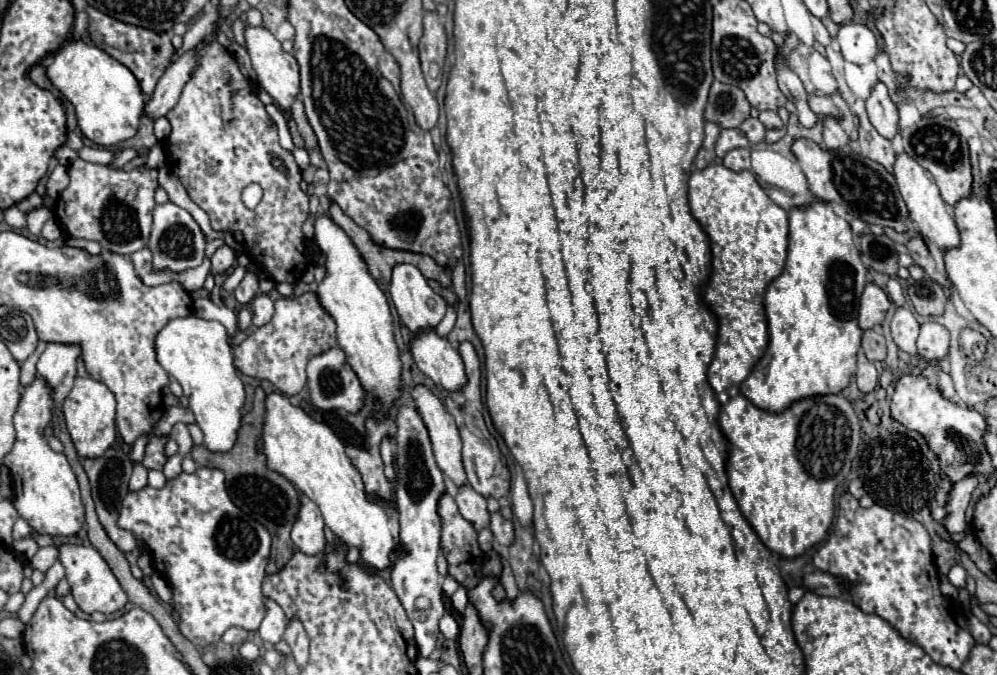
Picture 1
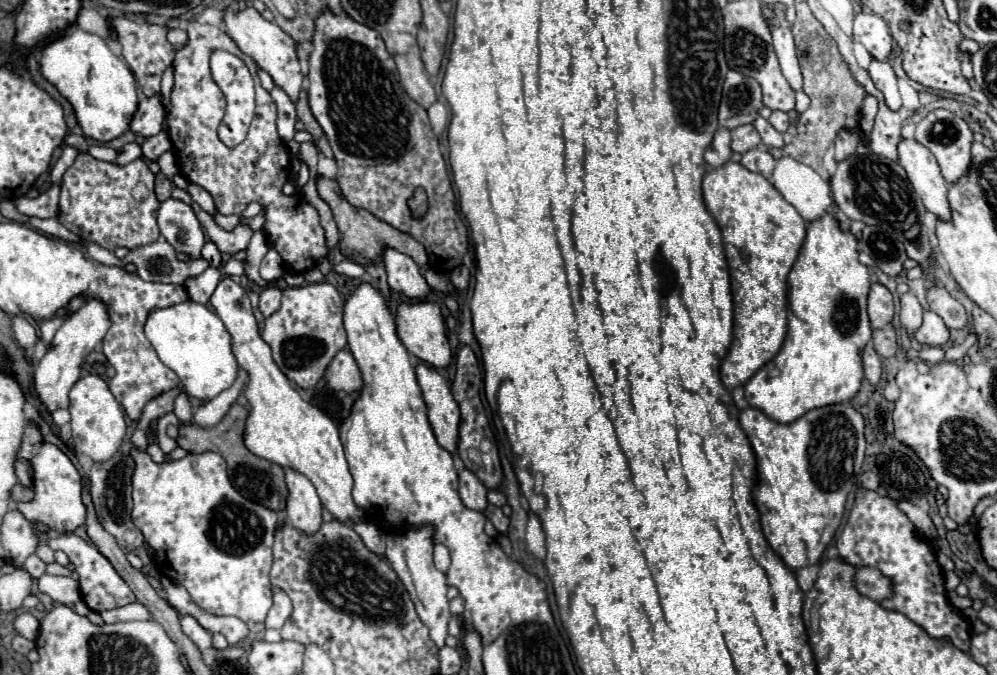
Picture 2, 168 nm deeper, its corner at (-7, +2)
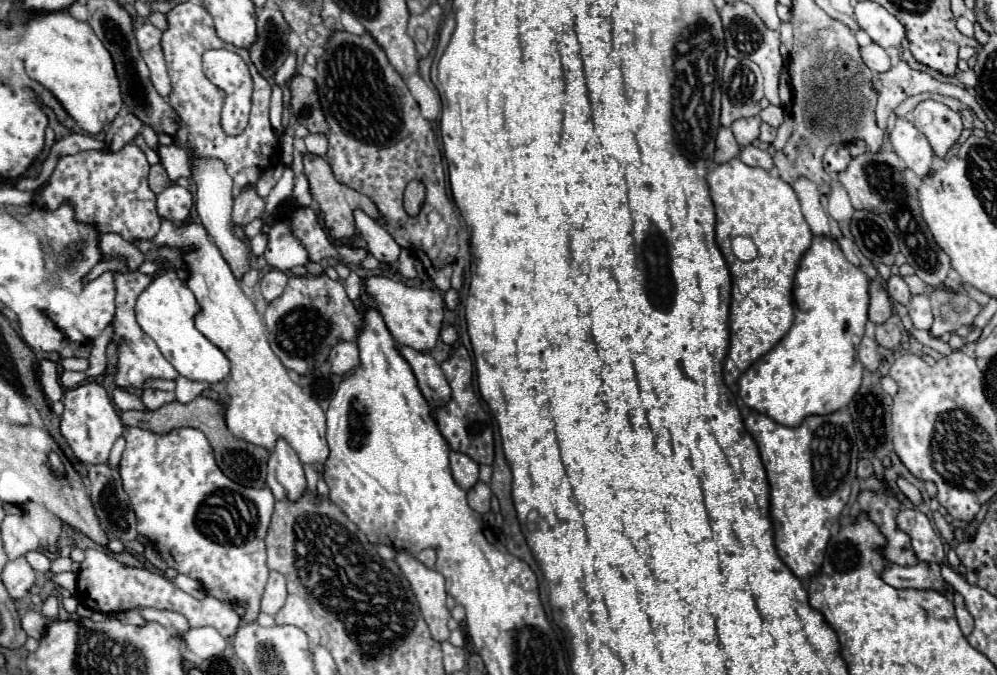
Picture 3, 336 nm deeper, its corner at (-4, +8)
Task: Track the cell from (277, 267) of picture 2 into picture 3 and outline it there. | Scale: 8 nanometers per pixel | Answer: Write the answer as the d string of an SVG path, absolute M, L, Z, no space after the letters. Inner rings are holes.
M281 217L269 229L269 245L265 251L265 259L271 267L279 271L289 271L295 265L305 265L309 261L309 253L303 243L293 235L289 217Z

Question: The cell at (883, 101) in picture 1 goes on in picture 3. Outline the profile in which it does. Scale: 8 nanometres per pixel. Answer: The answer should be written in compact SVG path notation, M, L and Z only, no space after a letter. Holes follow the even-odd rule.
M869 43L869 45L865 45L865 47L859 47L859 53L861 53L863 63L865 63L869 69L877 71L877 73L885 73L885 71L891 67L887 51L885 51L883 47L879 47L877 43Z

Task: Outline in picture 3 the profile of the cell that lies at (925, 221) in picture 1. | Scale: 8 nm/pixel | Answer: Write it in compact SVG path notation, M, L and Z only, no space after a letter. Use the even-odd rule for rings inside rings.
M897 117L893 129L889 131L889 143L893 151L905 161L909 169L913 169L919 177L925 177L933 169L933 151L929 141L911 121Z

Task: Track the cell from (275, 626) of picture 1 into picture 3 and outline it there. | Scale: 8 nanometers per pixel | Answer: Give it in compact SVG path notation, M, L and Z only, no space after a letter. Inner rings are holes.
M271 571L267 587L265 587L263 597L261 597L261 611L269 613L269 615L275 615L283 607L285 599L287 599L285 577L279 571Z

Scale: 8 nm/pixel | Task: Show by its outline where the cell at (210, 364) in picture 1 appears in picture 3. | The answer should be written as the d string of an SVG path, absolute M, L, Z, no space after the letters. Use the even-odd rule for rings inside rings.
M167 259L159 263L159 271L153 275L149 287L141 291L135 305L139 327L157 343L163 357L179 371L179 375L193 381L219 383L229 375L229 359L221 349L217 349L207 337L197 331L193 323L197 311L199 305L195 301L195 295L181 283L177 277L177 267Z

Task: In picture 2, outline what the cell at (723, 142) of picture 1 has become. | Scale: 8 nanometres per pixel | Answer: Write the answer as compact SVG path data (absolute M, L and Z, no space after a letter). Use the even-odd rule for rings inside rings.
M740 125L740 129L732 129L732 151L746 153L760 145L760 135L752 125Z

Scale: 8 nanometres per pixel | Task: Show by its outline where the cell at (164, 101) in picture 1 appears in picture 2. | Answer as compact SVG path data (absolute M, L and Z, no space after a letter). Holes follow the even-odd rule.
M156 93L154 97L146 97L140 101L138 111L130 121L130 129L136 135L152 137L162 131L164 121L166 121L166 109L162 105L162 93Z

